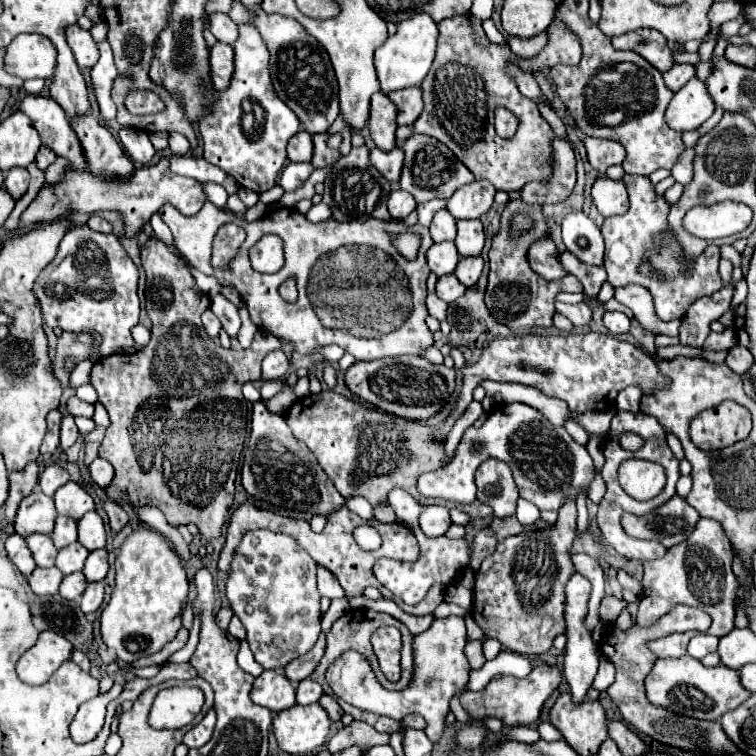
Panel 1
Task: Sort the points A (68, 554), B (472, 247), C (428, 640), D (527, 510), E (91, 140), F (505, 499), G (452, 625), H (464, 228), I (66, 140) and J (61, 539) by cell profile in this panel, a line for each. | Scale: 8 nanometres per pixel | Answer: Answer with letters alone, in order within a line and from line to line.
A
B H
C G
D
E
F
I
J

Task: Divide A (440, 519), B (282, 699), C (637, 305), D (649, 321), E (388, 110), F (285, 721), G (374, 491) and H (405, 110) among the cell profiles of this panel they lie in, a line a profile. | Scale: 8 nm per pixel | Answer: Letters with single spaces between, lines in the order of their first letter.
A
B
C D
E
F
G
H

